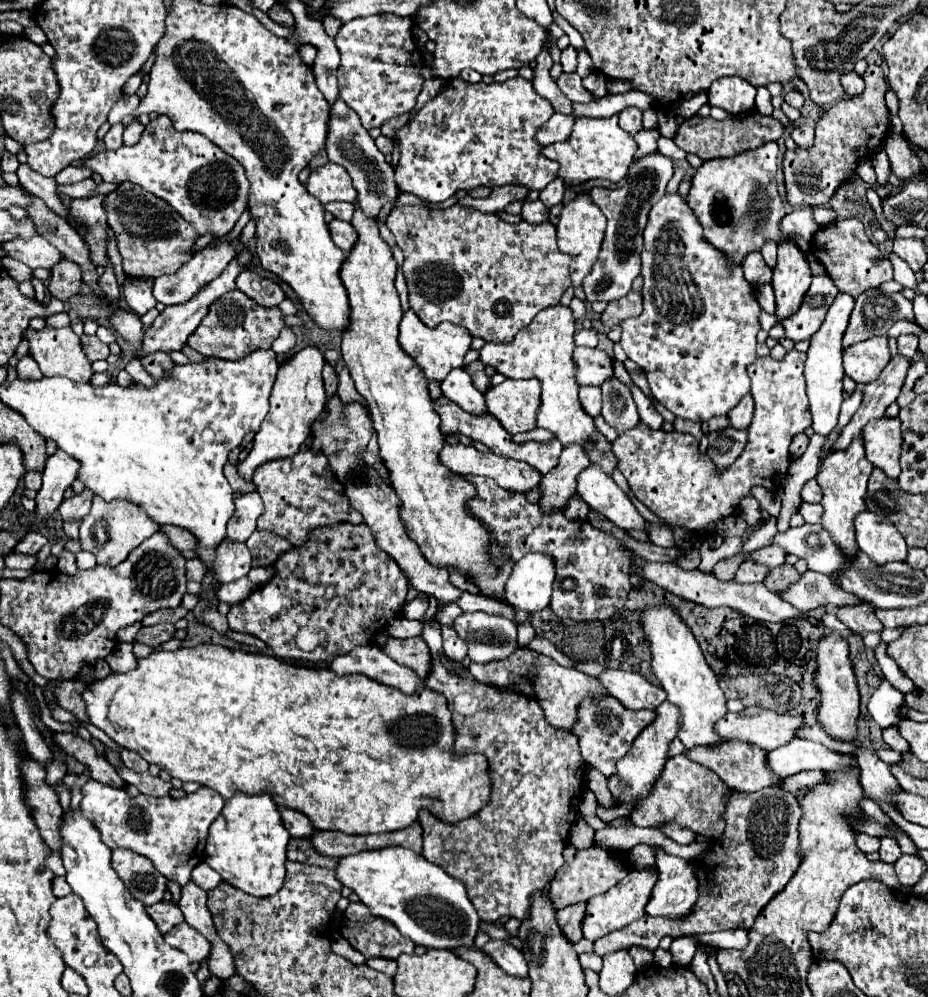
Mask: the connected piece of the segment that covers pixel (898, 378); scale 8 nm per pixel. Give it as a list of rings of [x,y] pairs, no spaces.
[[[894,356],[888,366],[882,370],[882,374],[864,386],[864,400],[862,406],[858,408],[858,412],[852,416],[852,420],[844,426],[844,430],[840,432],[838,440],[834,442],[834,446],[830,448],[828,454],[836,452],[836,450],[846,450],[854,438],[858,438],[862,434],[862,428],[876,418],[882,418],[886,408],[896,402],[900,388],[904,384],[906,372],[910,368],[910,360],[904,356]]]

